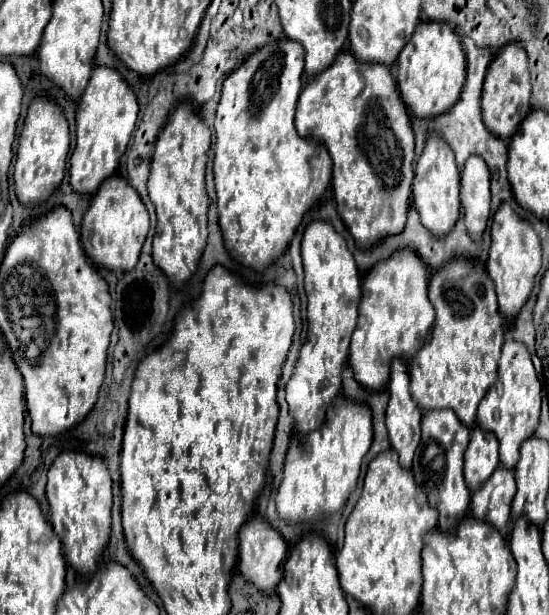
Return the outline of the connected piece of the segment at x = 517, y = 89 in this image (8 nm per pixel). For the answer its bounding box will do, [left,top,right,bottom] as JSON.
[481,43,531,139]

